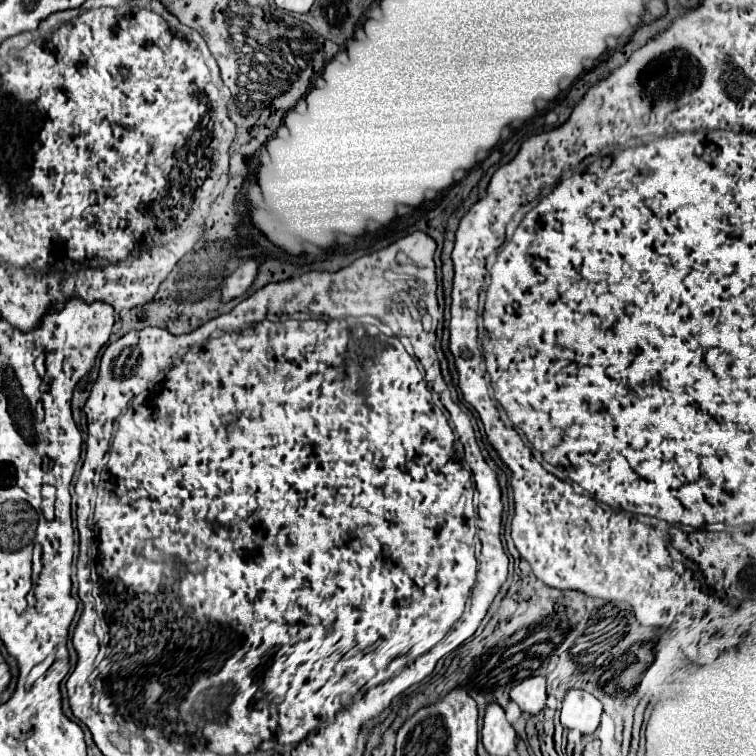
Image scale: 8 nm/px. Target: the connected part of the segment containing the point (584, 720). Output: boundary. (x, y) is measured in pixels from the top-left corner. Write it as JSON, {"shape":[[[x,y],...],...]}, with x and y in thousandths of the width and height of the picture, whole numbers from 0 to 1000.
{"shape":[[[754,913],[743,934],[743,960],[751,966],[767,966],[770,971],[783,971],[794,958],[796,929],[778,918],[775,913]]]}

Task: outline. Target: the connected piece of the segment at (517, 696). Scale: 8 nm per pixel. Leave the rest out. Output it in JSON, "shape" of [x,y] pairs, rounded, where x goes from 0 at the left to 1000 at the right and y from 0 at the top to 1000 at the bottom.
{"shape":[[[717,894],[690,899],[677,910],[675,923],[688,934],[690,942],[712,944],[722,934],[722,899]]]}

